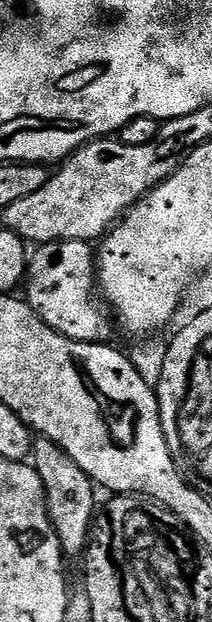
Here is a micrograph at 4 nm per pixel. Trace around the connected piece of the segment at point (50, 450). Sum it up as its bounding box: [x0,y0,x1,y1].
[33,437,96,558]

